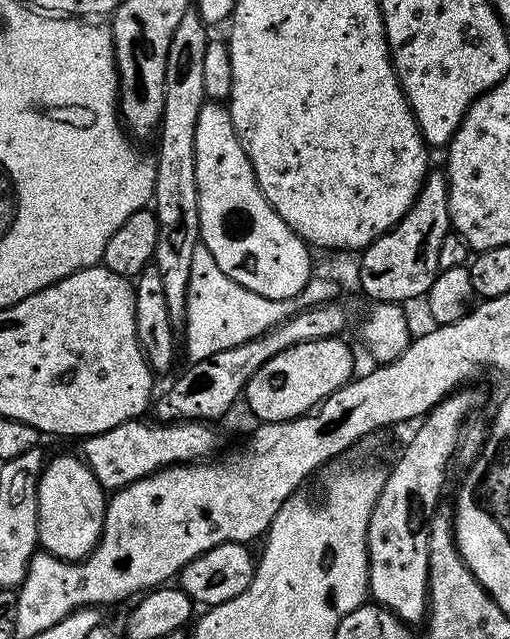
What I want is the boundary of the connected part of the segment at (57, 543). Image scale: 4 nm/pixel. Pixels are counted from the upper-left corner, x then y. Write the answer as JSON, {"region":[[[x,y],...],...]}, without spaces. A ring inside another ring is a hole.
{"region":[[[60,453],[53,461],[51,458],[40,470],[40,479],[36,482],[36,535],[39,548],[45,553],[53,553],[63,561],[83,561],[100,541],[105,504],[106,490],[98,483],[94,471],[90,471],[83,456]]]}

